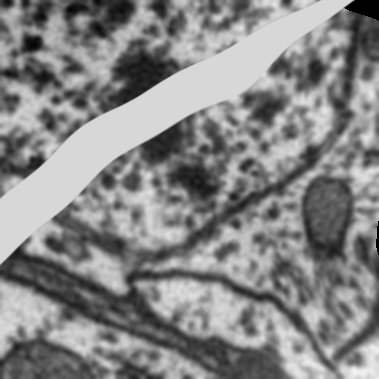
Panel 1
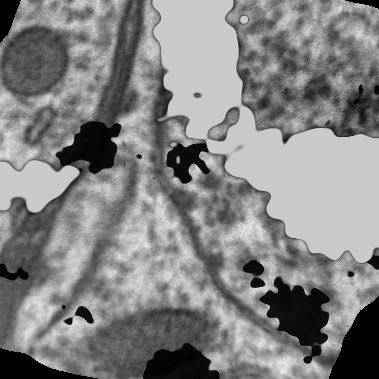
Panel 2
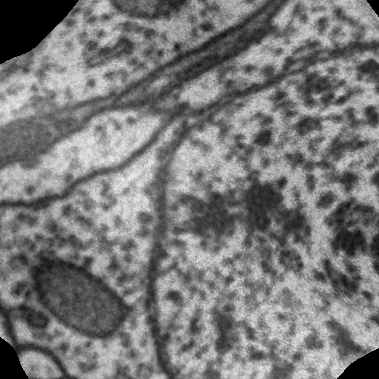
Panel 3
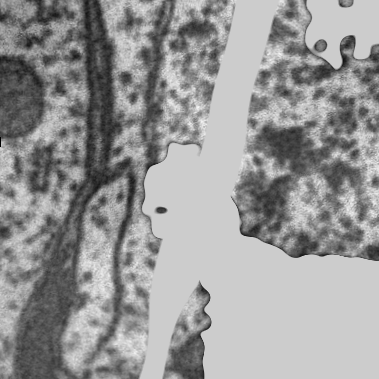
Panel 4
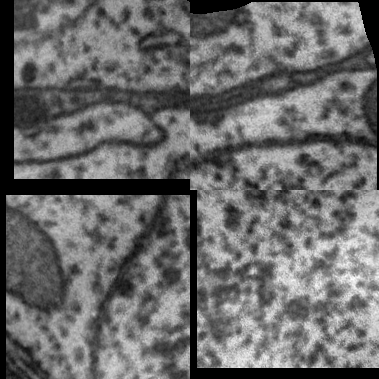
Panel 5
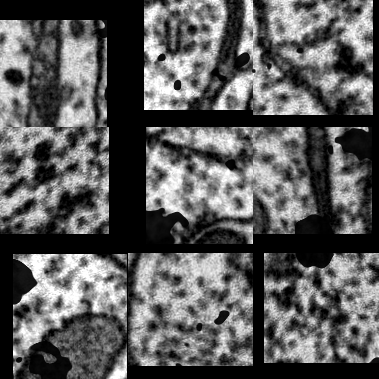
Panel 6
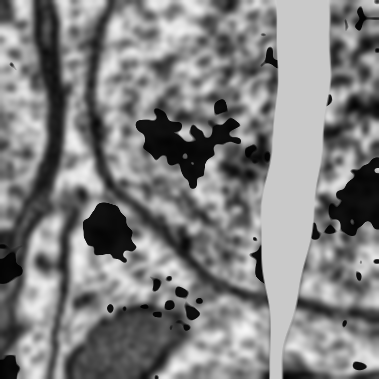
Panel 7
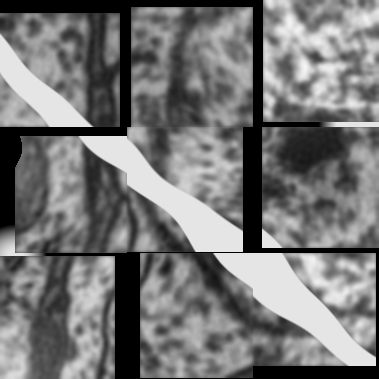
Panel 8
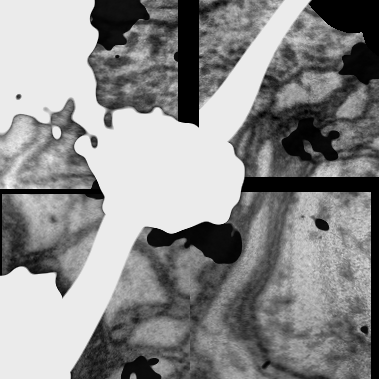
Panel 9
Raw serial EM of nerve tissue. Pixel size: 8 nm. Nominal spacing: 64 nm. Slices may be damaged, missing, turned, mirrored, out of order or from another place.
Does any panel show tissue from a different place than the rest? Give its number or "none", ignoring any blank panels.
9

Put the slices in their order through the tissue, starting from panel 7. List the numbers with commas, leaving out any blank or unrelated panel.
7, 6, 5, 2, 4, 3, 1, 8

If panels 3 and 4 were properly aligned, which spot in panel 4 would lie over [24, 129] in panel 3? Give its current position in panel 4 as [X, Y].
[49, 283]

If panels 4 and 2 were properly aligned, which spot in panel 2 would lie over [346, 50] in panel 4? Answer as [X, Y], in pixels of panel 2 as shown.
[333, 76]

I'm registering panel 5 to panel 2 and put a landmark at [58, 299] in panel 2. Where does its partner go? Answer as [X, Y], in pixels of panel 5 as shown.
[28, 155]

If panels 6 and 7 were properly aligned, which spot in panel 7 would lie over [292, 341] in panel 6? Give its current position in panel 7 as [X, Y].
[236, 236]

